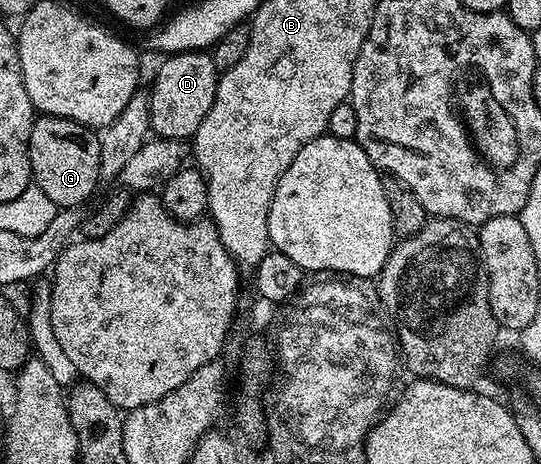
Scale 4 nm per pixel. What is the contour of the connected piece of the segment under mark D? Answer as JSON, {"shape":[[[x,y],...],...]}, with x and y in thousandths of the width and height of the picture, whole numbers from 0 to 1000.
{"shape":[[[381,110],[364,112],[327,112],[307,123],[309,129],[287,155],[287,175],[275,188],[275,205],[279,209],[279,284],[288,295],[303,302],[331,302],[346,306],[355,300],[364,280],[364,272],[372,272],[372,263],[379,263],[379,246],[386,246],[386,228],[394,228],[394,211],[401,203],[401,185],[405,183],[405,166],[409,162],[397,136]]]}

